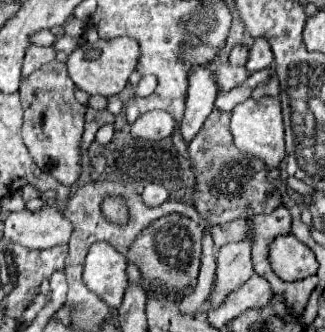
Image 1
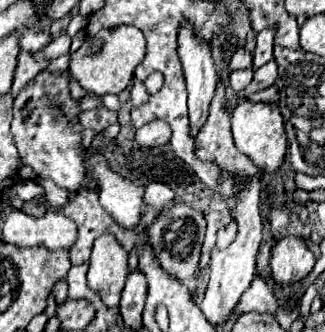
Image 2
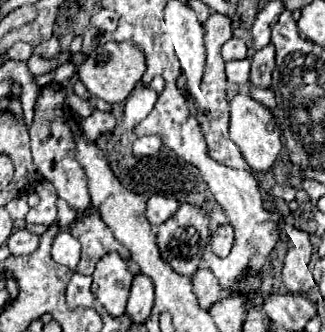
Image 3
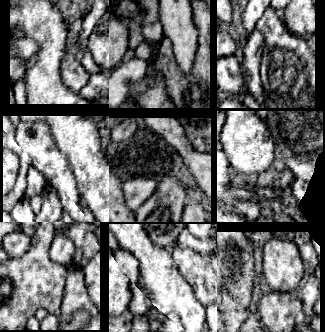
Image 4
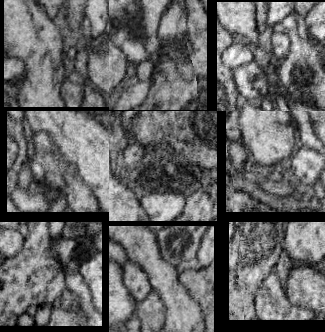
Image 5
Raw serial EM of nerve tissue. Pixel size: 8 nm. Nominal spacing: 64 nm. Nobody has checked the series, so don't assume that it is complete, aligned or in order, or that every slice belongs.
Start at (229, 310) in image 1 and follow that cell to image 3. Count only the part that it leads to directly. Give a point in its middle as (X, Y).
(292, 312)

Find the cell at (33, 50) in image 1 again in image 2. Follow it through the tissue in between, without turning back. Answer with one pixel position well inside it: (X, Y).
(27, 70)

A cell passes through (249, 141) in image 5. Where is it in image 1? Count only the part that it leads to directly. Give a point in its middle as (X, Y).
(257, 127)

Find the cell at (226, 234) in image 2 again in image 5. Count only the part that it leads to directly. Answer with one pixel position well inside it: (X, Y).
(207, 253)

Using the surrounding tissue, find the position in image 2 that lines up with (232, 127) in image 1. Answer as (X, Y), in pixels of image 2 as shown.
(231, 131)

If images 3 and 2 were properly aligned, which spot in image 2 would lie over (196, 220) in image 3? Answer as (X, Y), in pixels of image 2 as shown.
(196, 211)

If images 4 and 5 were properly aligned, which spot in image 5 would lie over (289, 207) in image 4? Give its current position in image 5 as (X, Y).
(312, 192)

